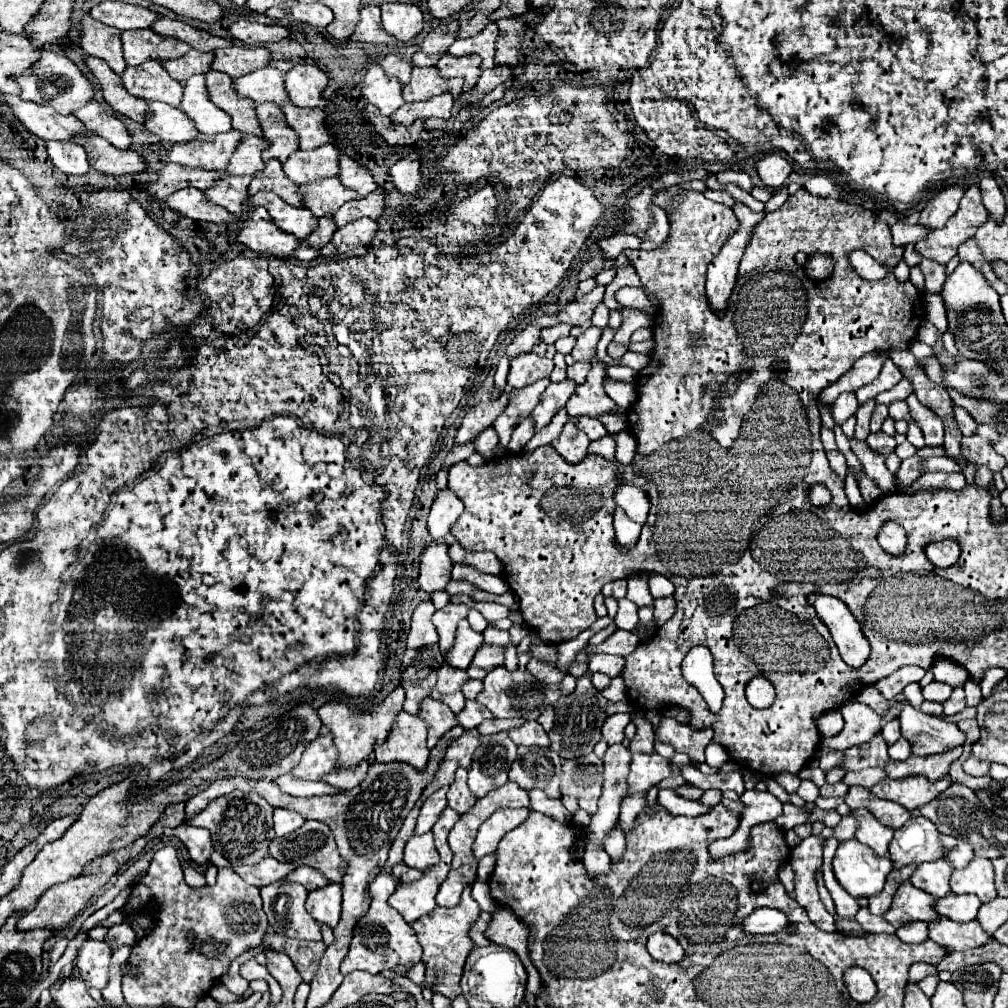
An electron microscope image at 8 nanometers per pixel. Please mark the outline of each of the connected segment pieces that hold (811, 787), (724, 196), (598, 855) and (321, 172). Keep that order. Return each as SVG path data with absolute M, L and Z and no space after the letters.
M801 780L801 786L799 786L797 794L807 802L815 802L819 798L819 788L811 780Z
M707 188L703 194L705 194L705 198L713 200L713 202L721 202L721 204L725 204L725 206L729 206L729 208L735 204L735 200L731 198L731 194L725 192L725 190L709 190L709 188Z
M588 840L584 844L584 849L582 861L589 875L594 876L609 872L611 869L611 858L603 848Z
M331 144L315 150L297 150L283 164L285 174L295 184L309 184L339 174L339 150Z

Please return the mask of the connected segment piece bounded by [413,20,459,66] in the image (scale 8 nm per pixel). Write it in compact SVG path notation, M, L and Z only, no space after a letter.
M451 22L447 26L439 26L431 30L419 46L419 52L413 56L413 66L435 66L441 56L447 54L449 46L457 40L459 22Z

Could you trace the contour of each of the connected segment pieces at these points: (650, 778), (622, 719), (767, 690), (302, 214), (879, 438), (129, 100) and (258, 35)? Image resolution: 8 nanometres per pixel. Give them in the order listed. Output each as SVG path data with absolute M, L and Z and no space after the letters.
M633 754L631 774L627 778L629 792L647 792L651 786L661 782L663 778L677 776L679 770L671 766L669 758L653 754Z
M613 714L609 716L605 722L603 722L603 728L601 728L601 734L603 734L603 740L607 744L617 744L617 742L623 742L625 734L625 726L631 722L631 716L629 714Z
M753 678L747 684L747 700L753 708L769 708L775 700L775 688L765 678Z
M257 192L249 198L251 206L263 206L269 216L283 228L285 232L291 232L299 238L307 238L317 228L317 218L311 216L311 210L307 208L295 208L287 202L283 202L273 192Z
M877 432L877 434L869 434L867 436L867 442L869 446L875 450L875 452L881 452L881 454L891 454L893 448L895 448L895 438L893 436L887 436L885 432Z
M87 56L85 64L89 66L89 70L93 72L93 76L99 80L101 84L101 92L105 96L105 102L121 116L133 118L135 122L143 124L147 120L147 112L151 112L151 108L147 106L145 100L139 100L135 96L131 96L125 88L123 88L123 80L119 74L115 74L107 62L99 60L99 58L91 58Z
M239 20L229 28L231 36L239 38L241 42L247 42L249 46L255 44L263 44L263 42L281 42L285 38L291 36L291 32L283 26L265 26L265 24L257 24L257 22L247 22L247 20Z

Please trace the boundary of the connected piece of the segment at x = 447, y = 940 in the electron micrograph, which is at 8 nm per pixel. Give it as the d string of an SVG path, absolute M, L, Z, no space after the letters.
M467 886L461 894L461 902L453 908L441 908L437 906L433 912L429 912L427 916L421 916L419 920L415 920L411 924L411 928L415 930L419 944L423 946L423 956L421 962L425 964L425 982L423 988L429 988L433 994L443 994L449 1000L455 1000L457 996L461 996L461 972L463 972L463 964L469 956L469 952L473 950L471 938L467 936L471 924L477 920L479 916L479 906L471 896L471 886Z

